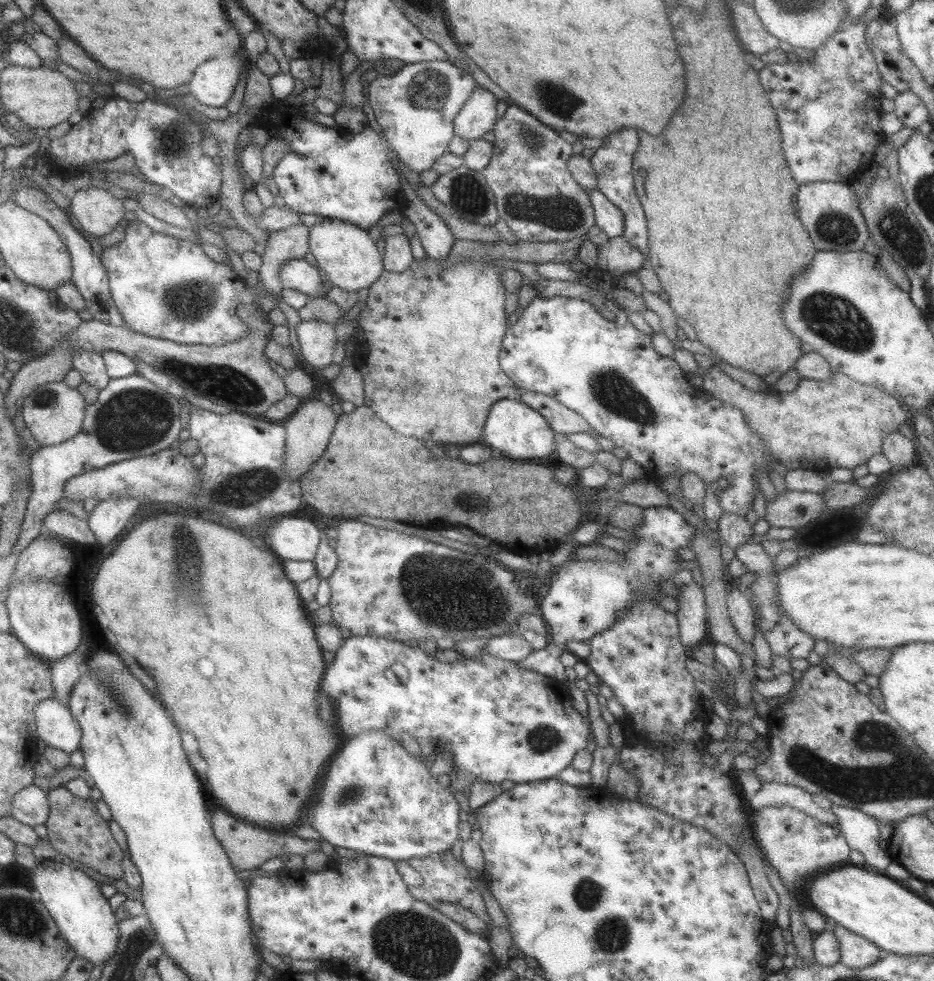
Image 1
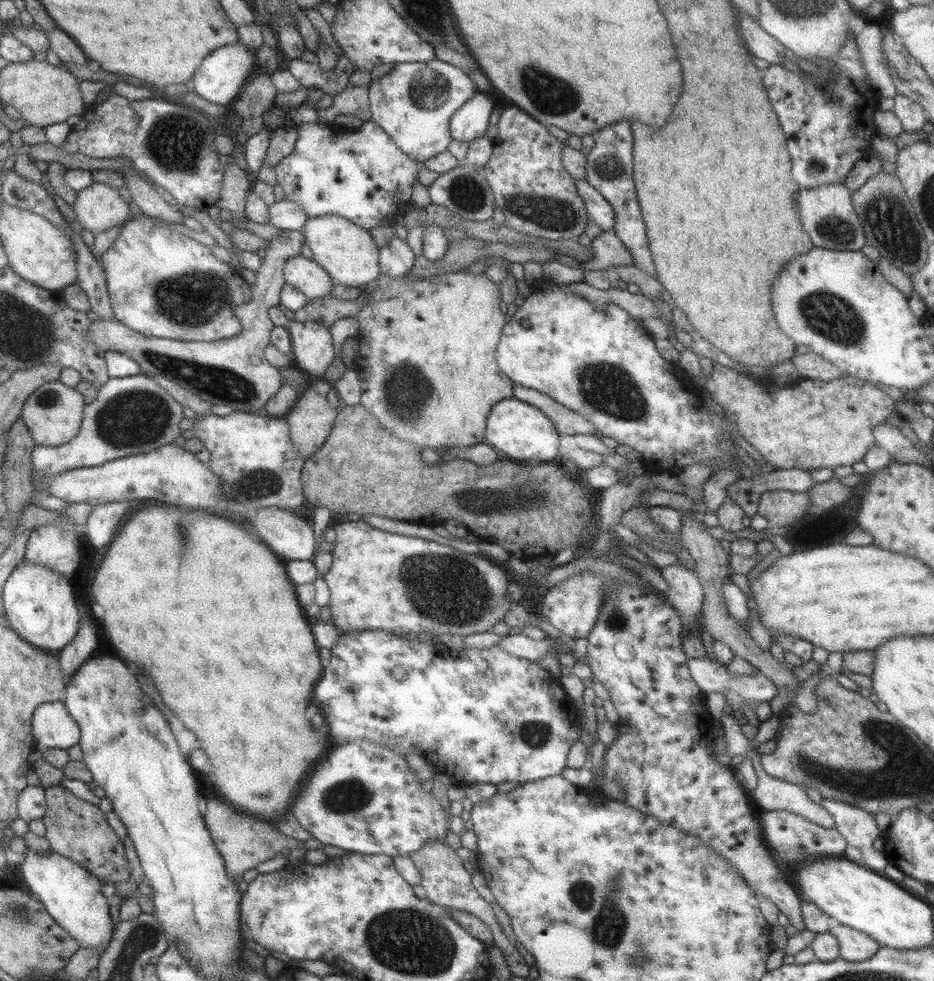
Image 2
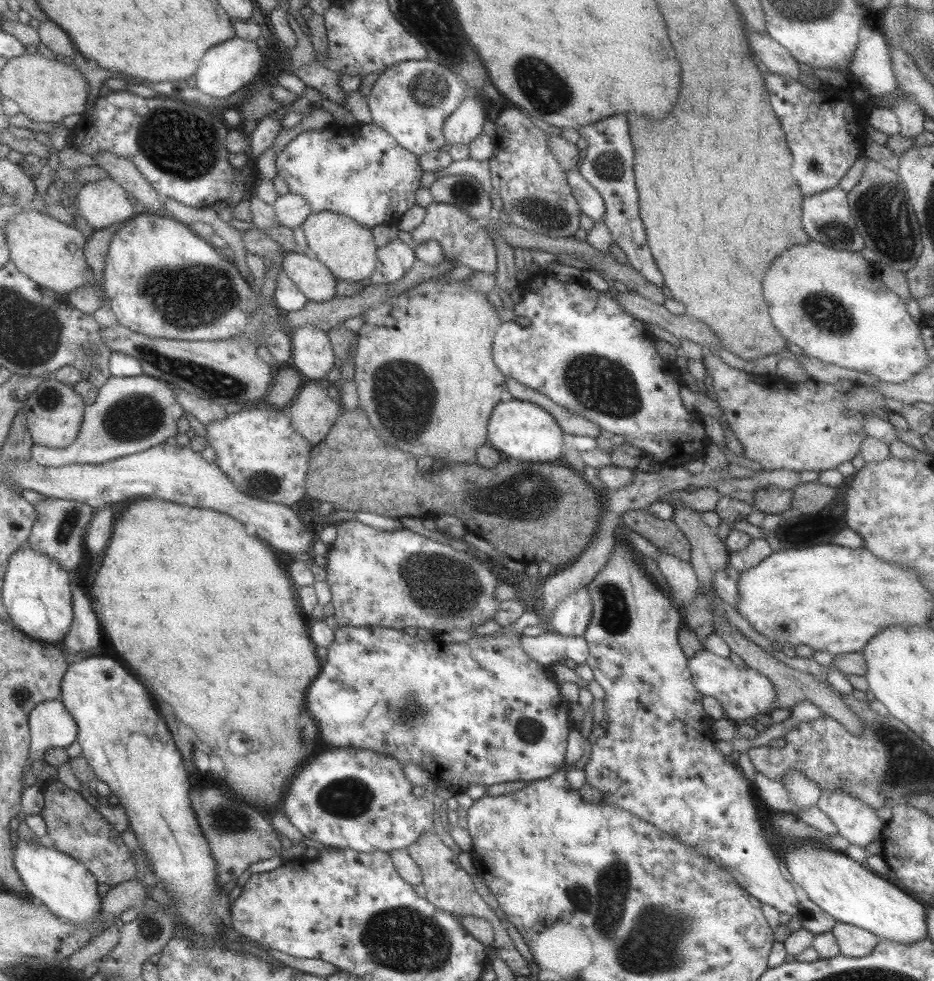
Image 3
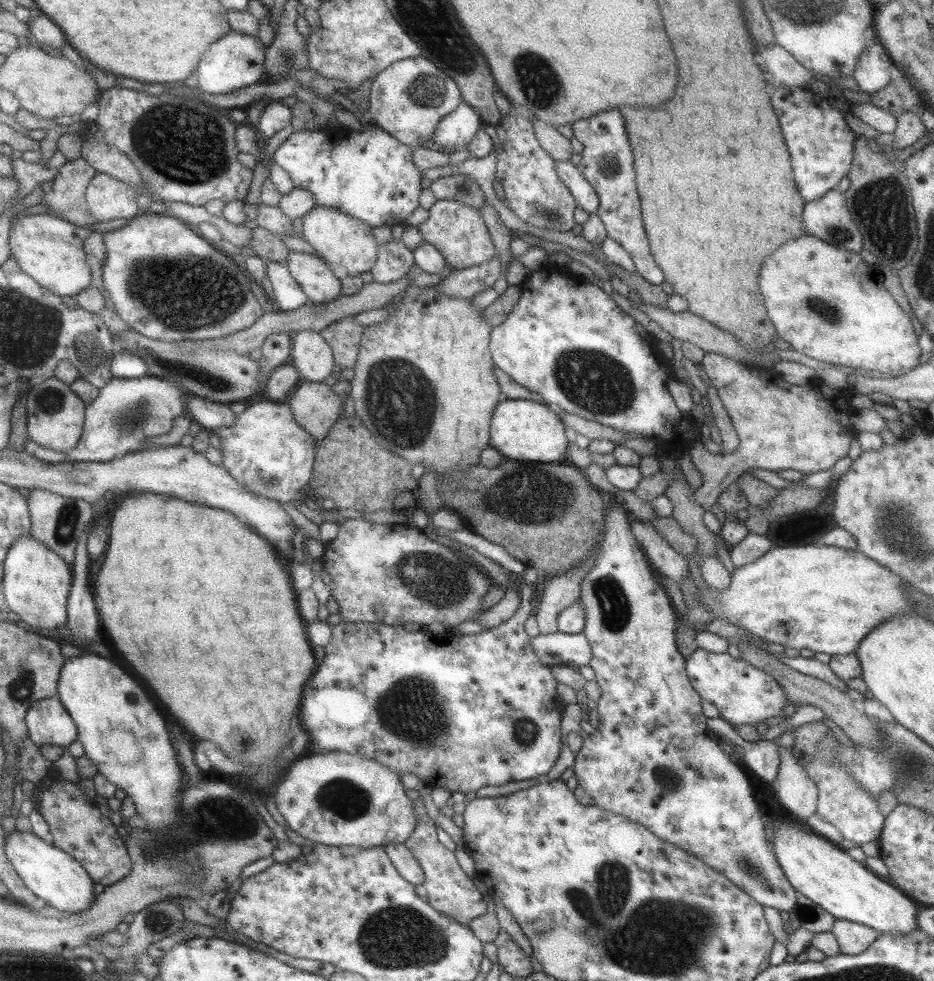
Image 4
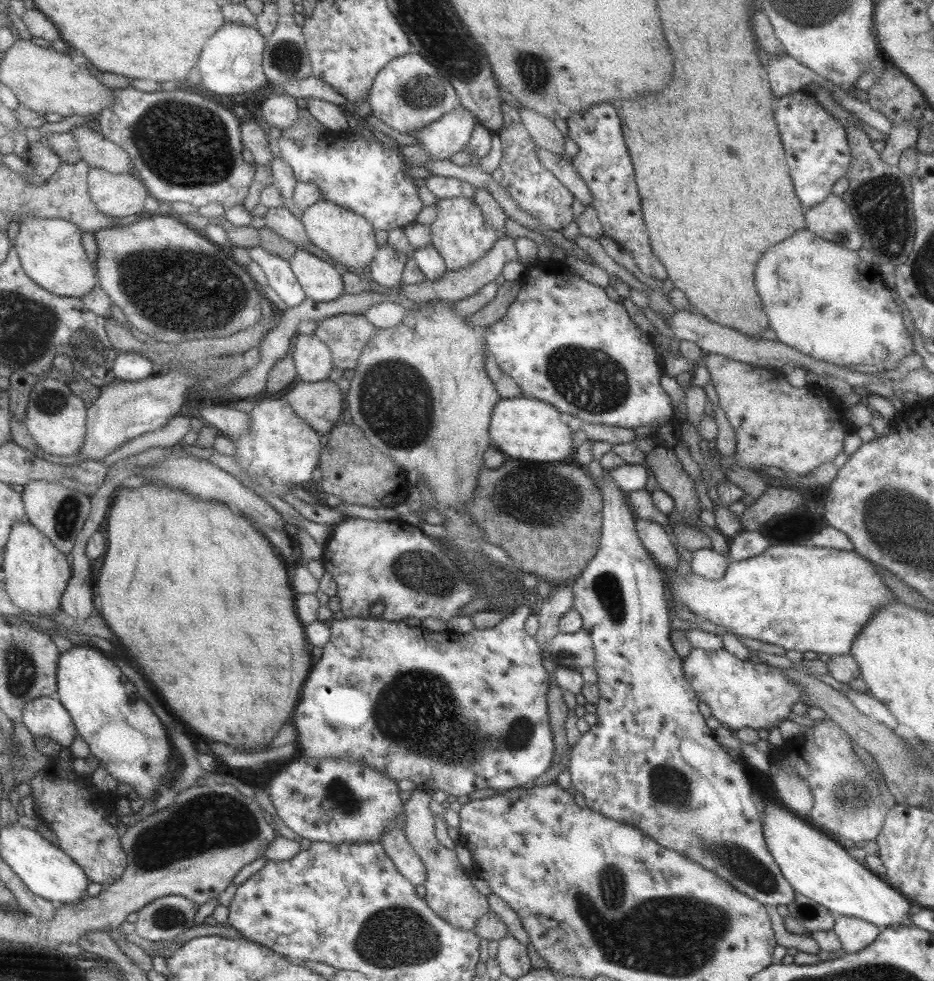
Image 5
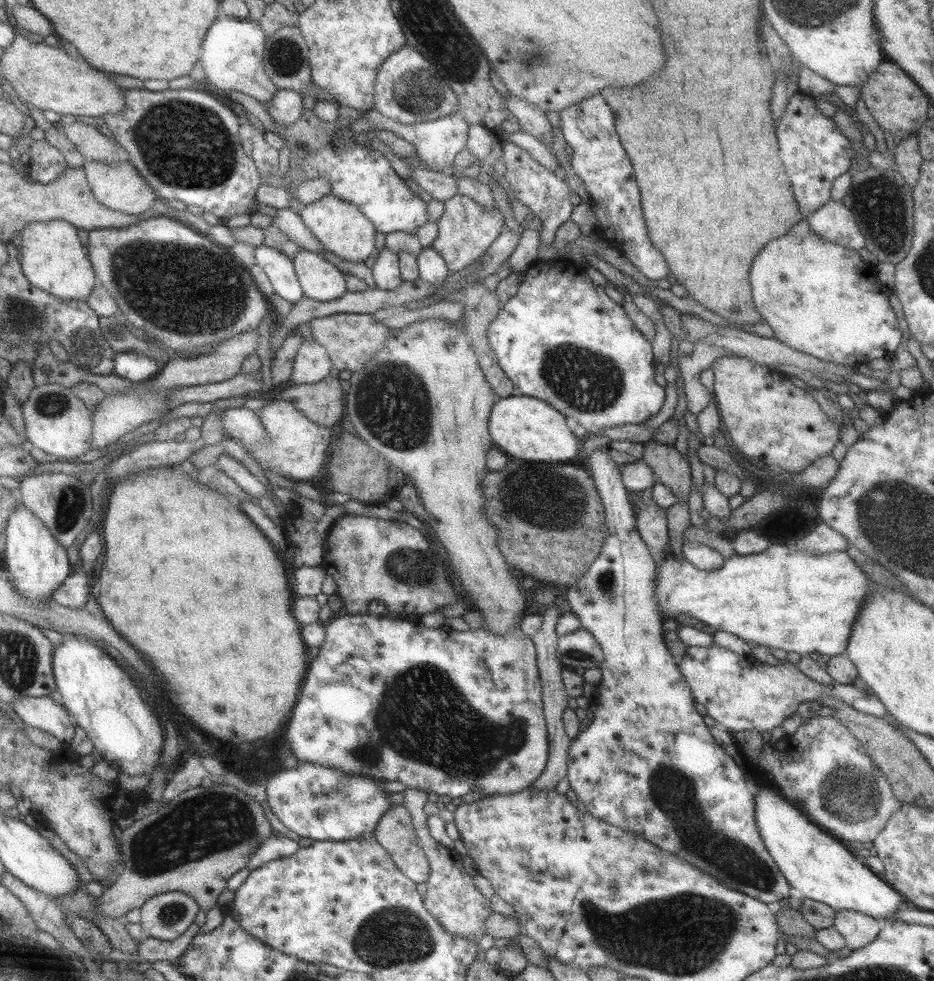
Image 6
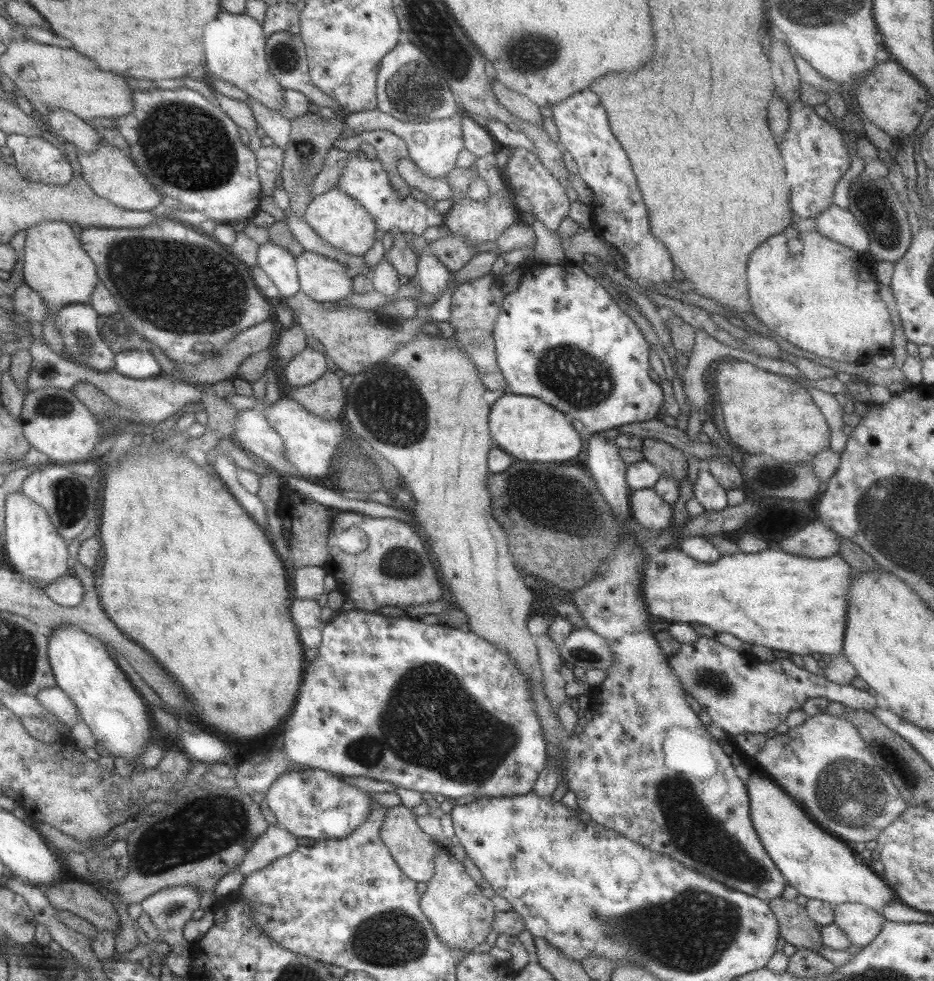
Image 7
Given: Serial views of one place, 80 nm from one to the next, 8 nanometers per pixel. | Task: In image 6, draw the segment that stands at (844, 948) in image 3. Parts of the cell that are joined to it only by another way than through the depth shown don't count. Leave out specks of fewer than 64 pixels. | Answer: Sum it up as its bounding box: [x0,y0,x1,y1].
[832,909,880,950]

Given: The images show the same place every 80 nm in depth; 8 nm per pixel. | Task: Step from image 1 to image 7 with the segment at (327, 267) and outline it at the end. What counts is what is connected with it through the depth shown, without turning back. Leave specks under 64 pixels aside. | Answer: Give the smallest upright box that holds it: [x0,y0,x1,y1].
[302,187,376,255]

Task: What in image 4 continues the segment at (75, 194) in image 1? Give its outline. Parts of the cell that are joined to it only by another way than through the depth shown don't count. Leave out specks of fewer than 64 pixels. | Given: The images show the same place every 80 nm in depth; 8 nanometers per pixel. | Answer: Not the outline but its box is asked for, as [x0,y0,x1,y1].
[86,172,141,222]

